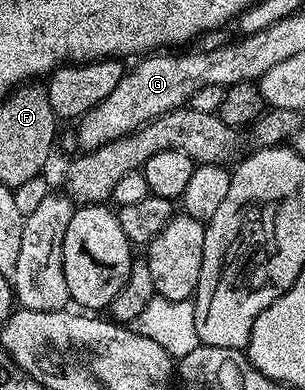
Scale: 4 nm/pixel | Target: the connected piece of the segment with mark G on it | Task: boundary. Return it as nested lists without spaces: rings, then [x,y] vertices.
[[[159,54],[144,55],[140,59],[144,60],[132,72],[130,69],[123,75],[121,82],[117,82],[117,90],[113,90],[113,94],[109,94],[109,98],[105,98],[82,117],[78,124],[80,124],[79,134],[84,141],[84,149],[99,148],[110,140],[128,135],[147,121],[155,120],[167,112],[174,111],[175,108],[184,107],[190,101],[187,99],[200,91],[197,80],[186,76],[186,54],[155,55]]]

